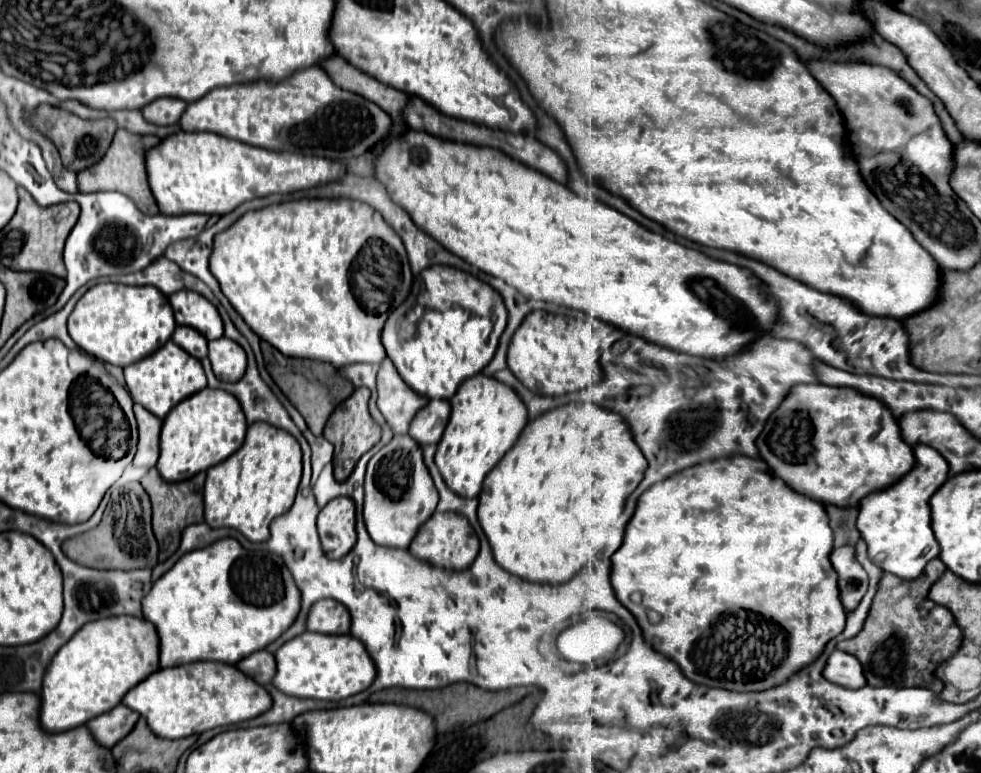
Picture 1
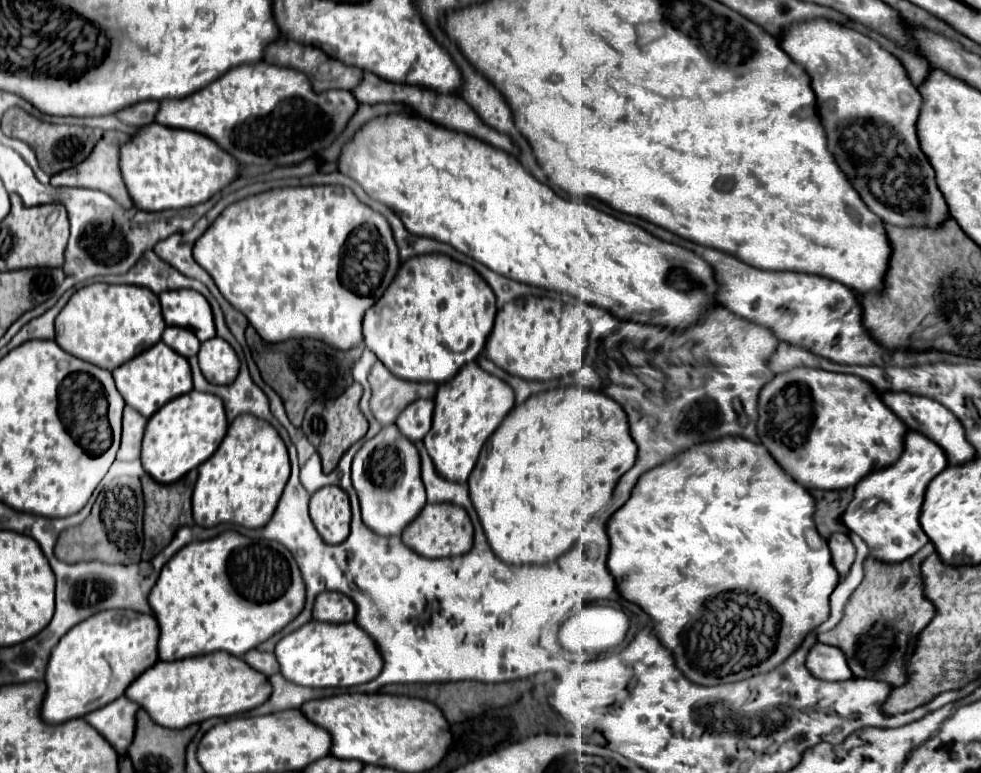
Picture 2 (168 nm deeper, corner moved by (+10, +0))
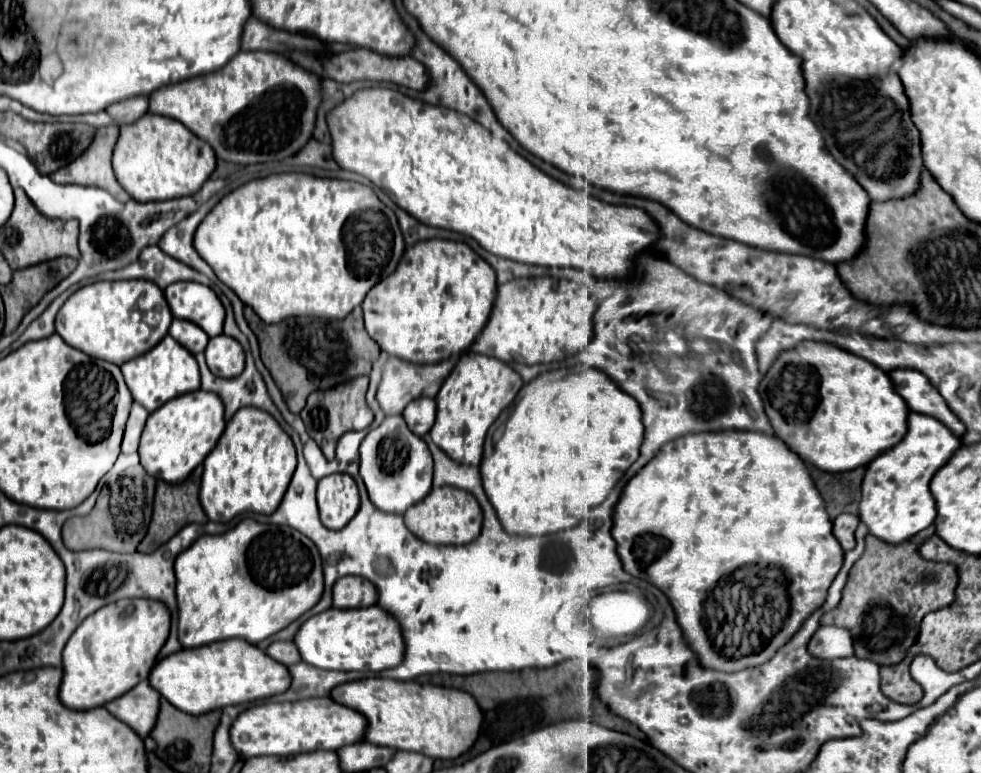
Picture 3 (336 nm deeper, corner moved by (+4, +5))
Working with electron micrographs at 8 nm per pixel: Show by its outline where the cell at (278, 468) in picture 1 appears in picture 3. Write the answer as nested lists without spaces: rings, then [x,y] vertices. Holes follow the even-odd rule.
[[[243,408],[237,410],[235,416],[227,422],[227,428],[223,436],[219,438],[217,446],[209,452],[209,456],[203,462],[203,480],[201,480],[201,504],[209,520],[213,522],[229,522],[233,516],[241,512],[259,512],[259,514],[273,514],[277,506],[281,504],[281,498],[291,482],[291,476],[295,472],[297,460],[295,460],[295,446],[291,438],[283,432],[283,428],[263,410],[255,408]]]

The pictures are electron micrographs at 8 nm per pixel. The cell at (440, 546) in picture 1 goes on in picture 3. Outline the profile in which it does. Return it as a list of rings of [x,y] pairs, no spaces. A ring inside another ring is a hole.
[[[441,486],[433,488],[427,498],[417,502],[405,512],[405,526],[417,534],[421,540],[431,544],[467,544],[473,542],[481,532],[483,512],[473,498],[471,492],[455,488],[455,486]]]

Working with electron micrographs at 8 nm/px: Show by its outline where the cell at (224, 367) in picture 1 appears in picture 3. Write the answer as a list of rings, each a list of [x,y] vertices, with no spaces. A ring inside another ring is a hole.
[[[215,336],[205,348],[209,370],[219,378],[235,378],[243,372],[245,354],[241,344],[231,336]]]

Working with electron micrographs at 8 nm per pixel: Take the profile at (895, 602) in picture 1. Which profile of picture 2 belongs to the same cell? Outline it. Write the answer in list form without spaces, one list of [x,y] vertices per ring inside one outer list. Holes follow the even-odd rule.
[[[927,543],[913,559],[907,559],[899,565],[877,563],[875,559],[865,561],[865,579],[857,591],[849,597],[845,607],[845,617],[841,623],[827,631],[819,633],[819,643],[839,647],[857,679],[877,679],[885,681],[891,687],[905,685],[907,681],[907,663],[915,651],[919,633],[931,623],[935,615],[933,603],[923,595],[921,563],[935,551]]]

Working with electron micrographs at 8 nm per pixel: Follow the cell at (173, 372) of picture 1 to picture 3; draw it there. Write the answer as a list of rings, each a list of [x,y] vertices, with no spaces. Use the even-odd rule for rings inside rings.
[[[165,336],[153,350],[149,350],[143,356],[137,356],[121,366],[121,372],[125,376],[125,382],[133,394],[133,400],[141,406],[145,406],[149,412],[157,410],[171,398],[177,398],[187,392],[199,390],[199,366],[195,356],[191,356],[189,350],[179,346],[171,336]]]

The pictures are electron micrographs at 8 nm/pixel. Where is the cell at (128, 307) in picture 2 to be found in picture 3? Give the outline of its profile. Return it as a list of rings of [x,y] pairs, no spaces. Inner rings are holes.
[[[117,280],[93,282],[73,292],[61,306],[55,328],[69,346],[121,366],[159,344],[167,336],[171,320],[173,314],[159,286],[148,280]]]

